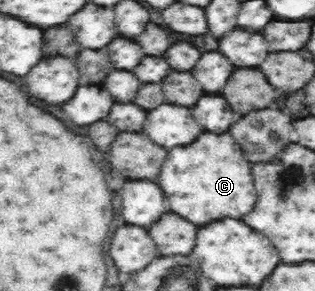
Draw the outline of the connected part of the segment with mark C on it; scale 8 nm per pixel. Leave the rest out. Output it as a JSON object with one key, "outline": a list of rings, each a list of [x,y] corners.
{"outline":[[[201,133],[191,145],[171,149],[161,167],[157,183],[163,189],[171,211],[193,225],[207,225],[225,217],[241,219],[255,205],[251,165],[245,161],[241,147],[237,147],[229,133]]]}

